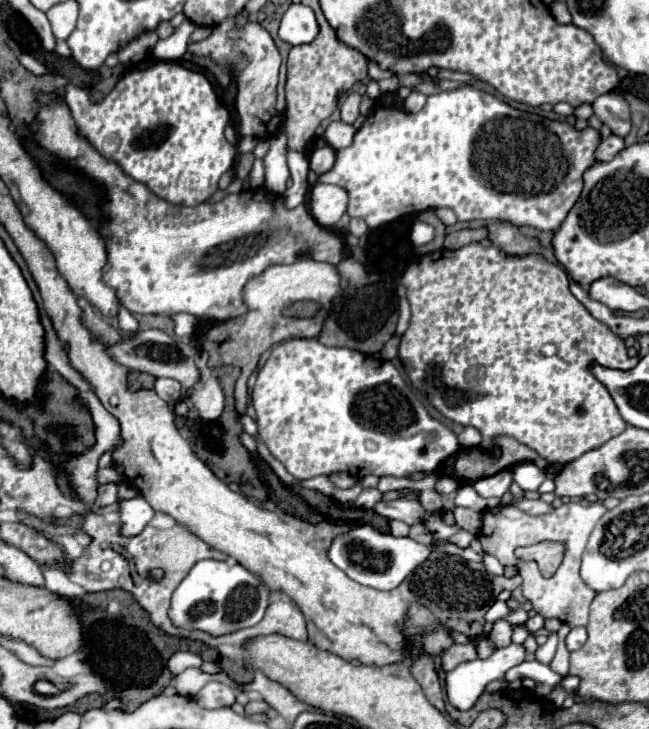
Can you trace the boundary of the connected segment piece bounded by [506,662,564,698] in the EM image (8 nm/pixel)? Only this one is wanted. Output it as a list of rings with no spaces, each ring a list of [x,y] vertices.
[[[522,662],[516,668],[512,668],[508,672],[508,676],[506,676],[506,680],[510,680],[510,682],[518,680],[518,678],[530,678],[530,680],[534,680],[534,684],[536,684],[534,692],[540,694],[540,696],[544,696],[544,698],[564,680],[564,676],[552,672],[550,666],[544,666],[540,662]]]

